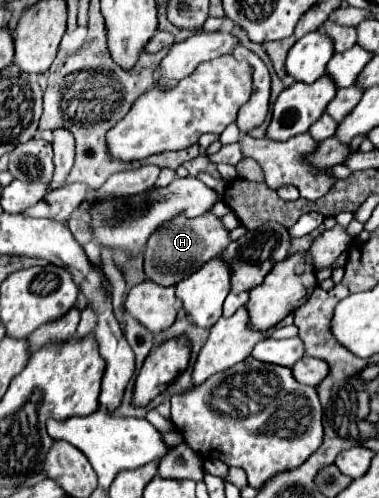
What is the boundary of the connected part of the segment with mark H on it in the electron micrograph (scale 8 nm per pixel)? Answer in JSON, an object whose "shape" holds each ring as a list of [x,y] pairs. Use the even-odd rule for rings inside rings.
{"shape":[[[205,212],[197,218],[185,218],[179,214],[177,218],[173,218],[173,222],[159,226],[149,236],[149,242],[145,246],[145,276],[157,282],[159,286],[179,284],[183,278],[197,272],[205,262],[219,256],[229,242],[231,240],[229,240],[227,228],[211,212]],[[177,264],[183,264],[183,266],[177,266]]]}

